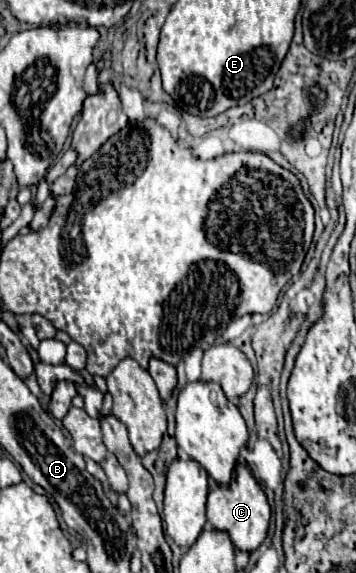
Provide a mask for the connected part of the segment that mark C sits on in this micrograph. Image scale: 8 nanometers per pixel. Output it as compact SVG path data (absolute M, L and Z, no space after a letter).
M242 463L236 465L230 485L226 485L226 487L212 485L206 507L208 507L206 513L208 513L210 525L216 531L226 531L236 549L250 553L250 551L258 549L262 545L262 541L266 539L268 523L270 523L270 505L248 465L242 465Z

